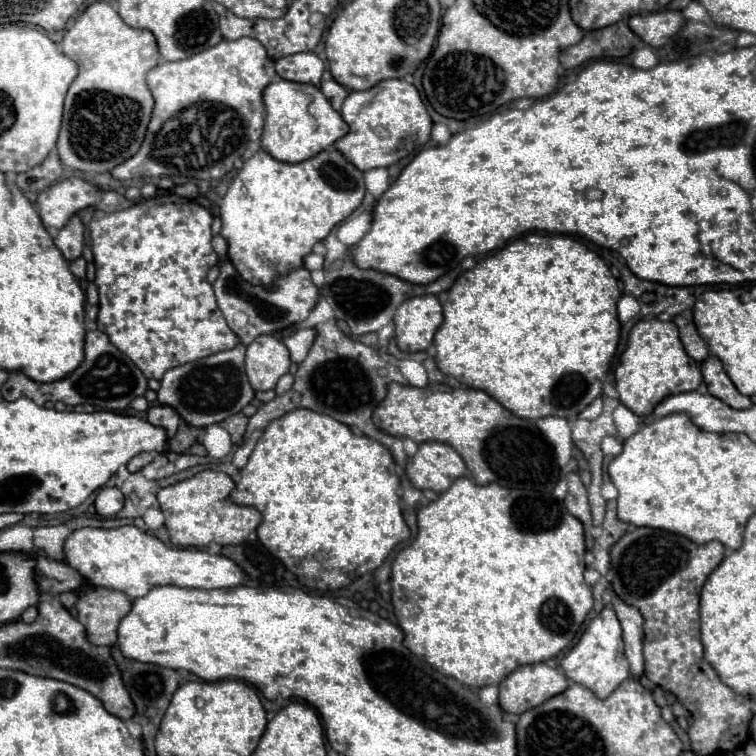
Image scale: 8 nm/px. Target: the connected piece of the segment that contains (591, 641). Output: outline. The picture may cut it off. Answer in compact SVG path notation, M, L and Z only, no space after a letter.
M604 606L604 610L588 624L580 642L562 658L560 666L570 680L588 686L598 698L610 696L618 684L622 684L626 678L630 678L628 660L624 656L620 622L618 622L612 606Z

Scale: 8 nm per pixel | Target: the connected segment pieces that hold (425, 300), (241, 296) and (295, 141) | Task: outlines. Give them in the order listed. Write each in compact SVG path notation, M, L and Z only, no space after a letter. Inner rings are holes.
M434 294L408 298L394 316L398 348L402 352L426 350L442 320L442 306Z
M220 260L218 266L220 274L218 280L214 282L214 294L228 326L240 336L242 344L250 344L260 334L274 334L292 324L304 322L308 314L314 310L320 296L320 290L312 282L310 272L306 268L298 268L288 272L286 276L280 276L274 282L274 286L266 290L262 286L252 286L244 282L228 260Z
M276 80L264 88L262 102L266 108L266 120L260 142L262 148L278 162L304 162L322 152L324 148L332 146L338 138L342 138L348 132L346 122L330 106L330 102L318 86Z

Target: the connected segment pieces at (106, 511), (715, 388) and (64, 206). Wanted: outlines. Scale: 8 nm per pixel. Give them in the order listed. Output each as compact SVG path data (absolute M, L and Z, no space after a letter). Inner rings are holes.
M104 486L98 492L94 506L100 516L116 516L124 508L124 494L118 488Z
M708 356L702 364L700 364L702 376L704 376L704 384L708 386L708 392L716 398L720 398L722 402L726 402L732 408L750 408L752 402L748 396L742 396L732 380L726 376L722 362L716 356Z
M66 178L50 188L46 188L44 192L38 194L38 212L40 218L44 222L46 228L64 228L72 216L76 216L80 210L84 208L96 208L96 210L104 210L104 212L116 212L116 210L124 210L128 208L132 202L128 202L122 194L114 192L114 190L104 190L104 188L96 188L94 184L82 180L82 178Z

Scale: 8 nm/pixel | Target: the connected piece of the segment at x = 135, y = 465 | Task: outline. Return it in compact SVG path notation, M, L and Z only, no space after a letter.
M144 452L144 454L134 456L134 458L128 462L128 470L130 470L130 472L140 472L146 464L152 462L152 458L154 458L154 454L150 454L150 452Z

